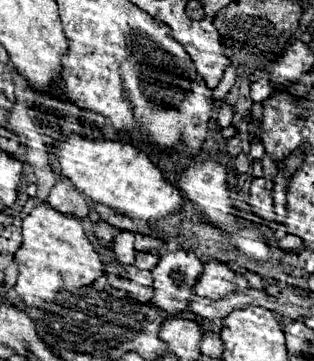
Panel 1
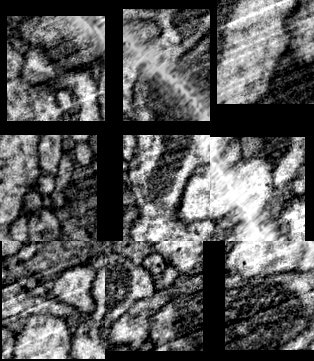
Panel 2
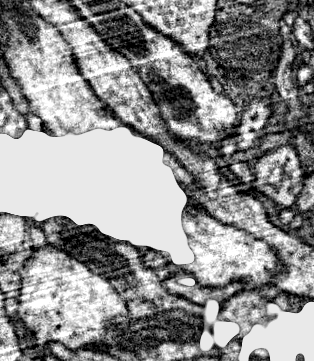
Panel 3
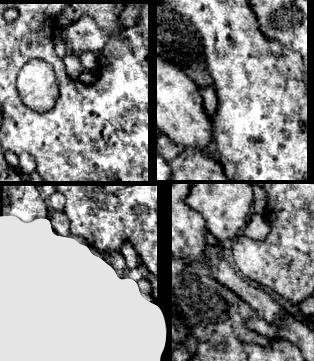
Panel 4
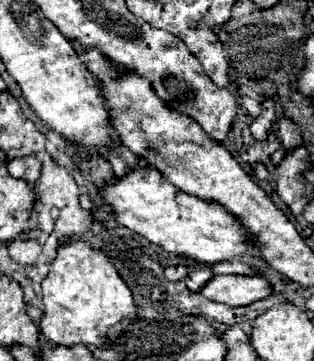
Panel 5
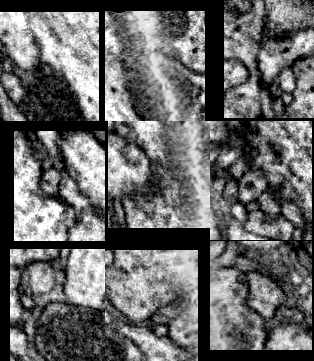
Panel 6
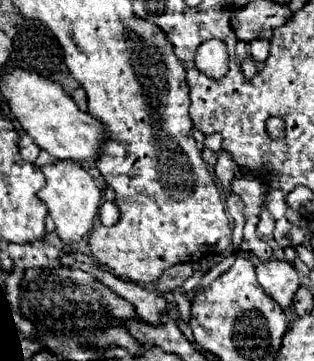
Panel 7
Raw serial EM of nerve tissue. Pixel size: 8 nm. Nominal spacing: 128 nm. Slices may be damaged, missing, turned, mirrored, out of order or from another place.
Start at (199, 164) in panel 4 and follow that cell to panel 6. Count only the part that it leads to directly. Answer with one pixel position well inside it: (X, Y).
(92, 267)

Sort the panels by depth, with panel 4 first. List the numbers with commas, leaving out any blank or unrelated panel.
4, 7, 6, 2, 1, 5, 3

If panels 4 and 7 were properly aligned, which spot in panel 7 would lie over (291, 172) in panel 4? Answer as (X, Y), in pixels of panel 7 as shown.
(157, 163)

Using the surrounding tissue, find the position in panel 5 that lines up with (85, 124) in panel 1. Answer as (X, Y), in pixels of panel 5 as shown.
(99, 147)

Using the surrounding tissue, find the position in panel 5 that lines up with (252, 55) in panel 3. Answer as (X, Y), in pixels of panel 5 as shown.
(270, 58)

